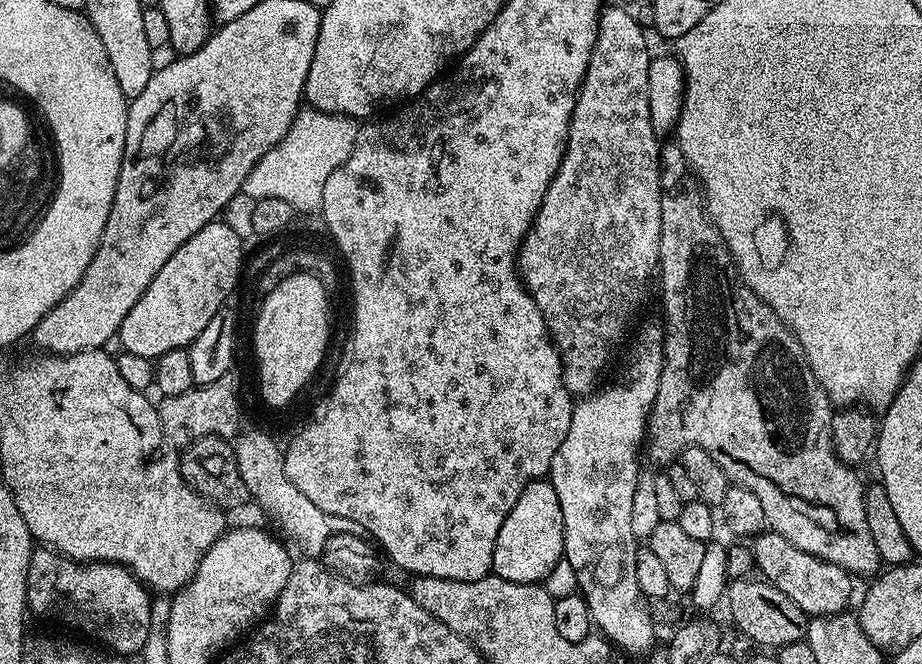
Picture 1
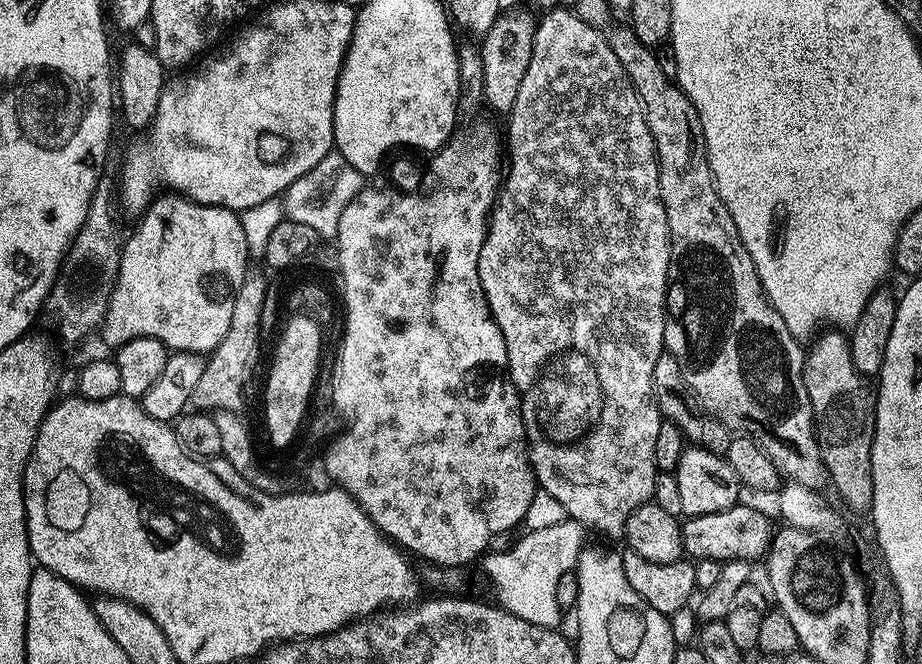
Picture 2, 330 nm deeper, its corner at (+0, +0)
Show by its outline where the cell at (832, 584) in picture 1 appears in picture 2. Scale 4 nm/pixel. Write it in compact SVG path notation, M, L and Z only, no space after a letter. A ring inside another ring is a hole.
M738 502L733 508L727 508L714 514L689 516L680 525L680 537L684 543L684 552L693 561L697 560L747 560L755 561L755 556L763 557L767 553L774 532L769 528L768 520L756 508L745 502Z

